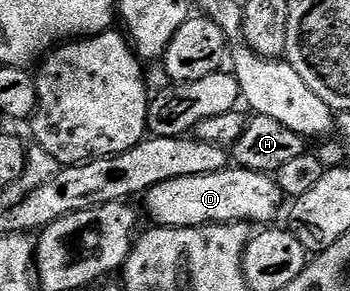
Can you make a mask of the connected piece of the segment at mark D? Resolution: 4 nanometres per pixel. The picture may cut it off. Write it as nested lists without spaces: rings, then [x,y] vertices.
[[[237,166],[225,168],[216,174],[192,174],[188,178],[160,182],[146,191],[145,200],[153,223],[163,228],[203,228],[205,224],[243,222],[266,226],[277,221],[274,219],[284,203],[282,191],[273,175]]]

